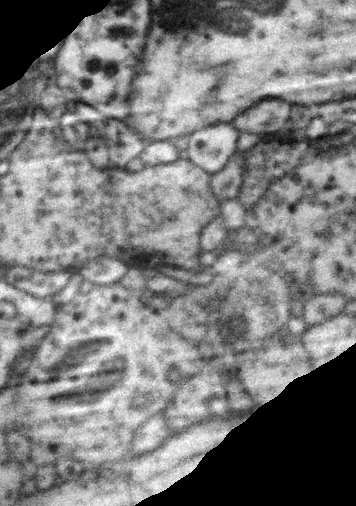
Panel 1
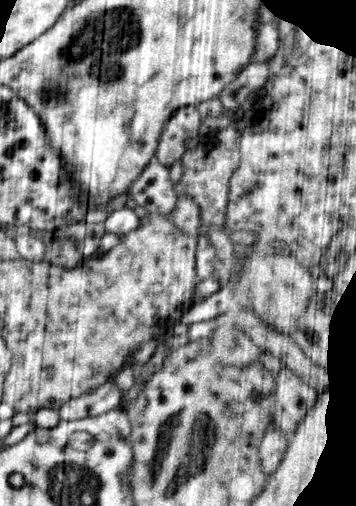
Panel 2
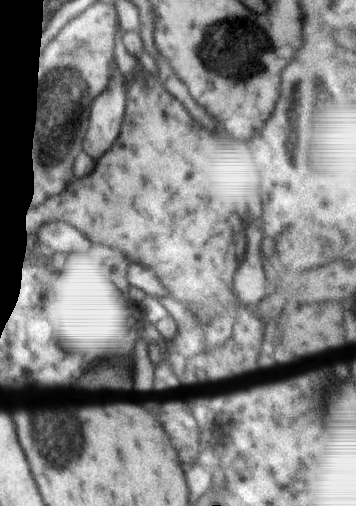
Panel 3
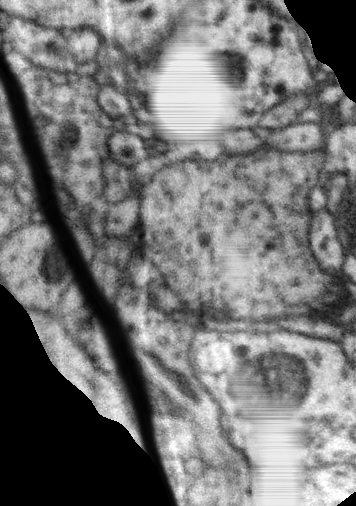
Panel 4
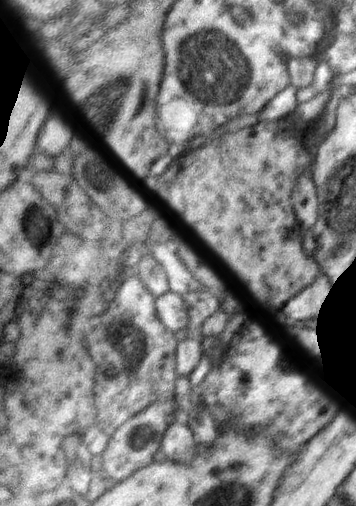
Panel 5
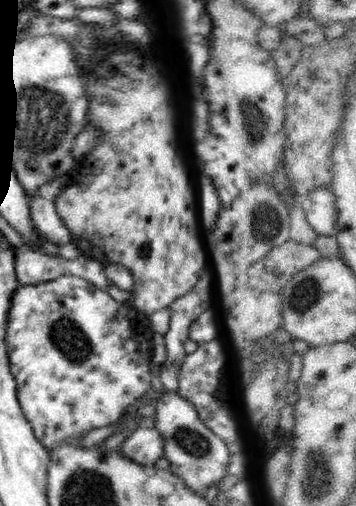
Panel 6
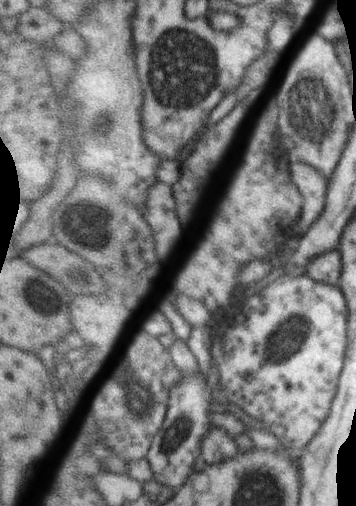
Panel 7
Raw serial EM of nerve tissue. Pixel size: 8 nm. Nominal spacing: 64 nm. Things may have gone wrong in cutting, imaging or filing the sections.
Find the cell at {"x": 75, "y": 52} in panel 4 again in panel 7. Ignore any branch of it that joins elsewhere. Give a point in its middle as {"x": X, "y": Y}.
{"x": 215, "y": 447}

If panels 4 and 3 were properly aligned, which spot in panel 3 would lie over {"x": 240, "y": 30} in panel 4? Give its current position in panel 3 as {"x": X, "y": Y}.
{"x": 39, "y": 367}

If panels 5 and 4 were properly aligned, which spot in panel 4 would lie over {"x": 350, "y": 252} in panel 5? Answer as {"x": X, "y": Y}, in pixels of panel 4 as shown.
{"x": 355, "y": 173}

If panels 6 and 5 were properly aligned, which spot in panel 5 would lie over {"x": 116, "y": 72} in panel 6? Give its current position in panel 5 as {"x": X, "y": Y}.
{"x": 308, "y": 132}

